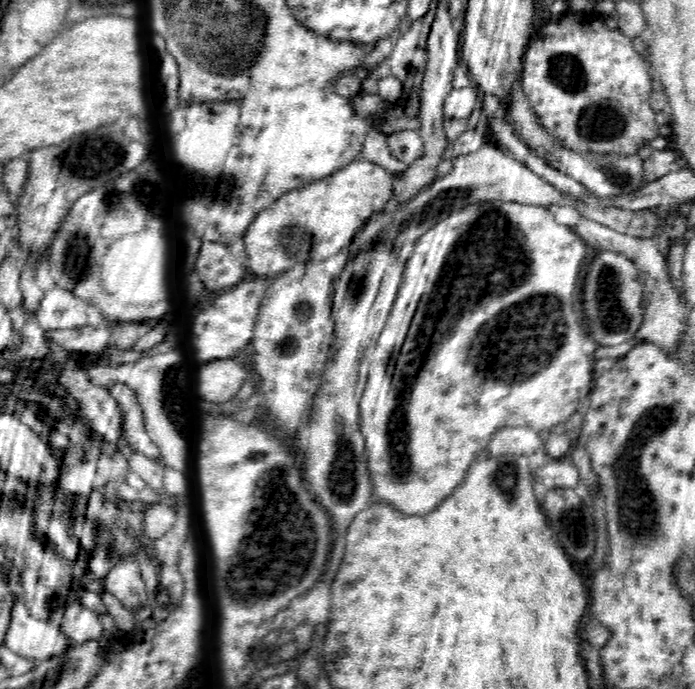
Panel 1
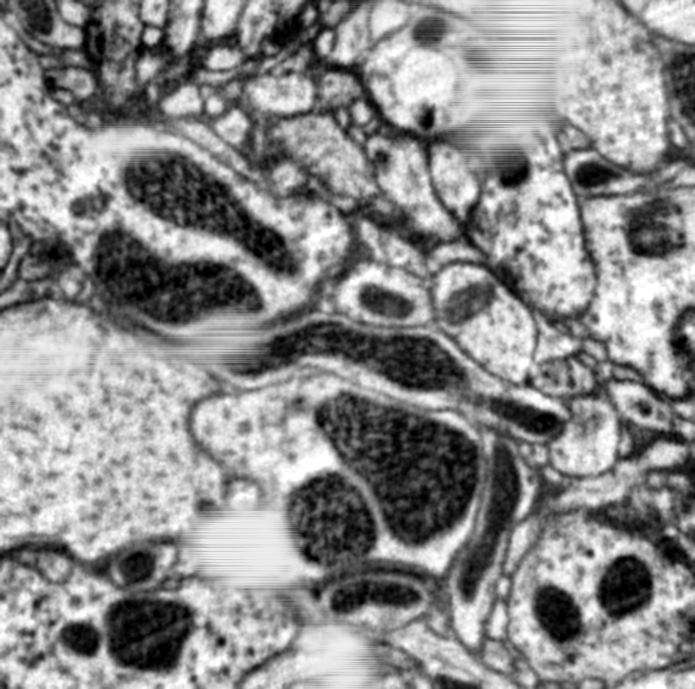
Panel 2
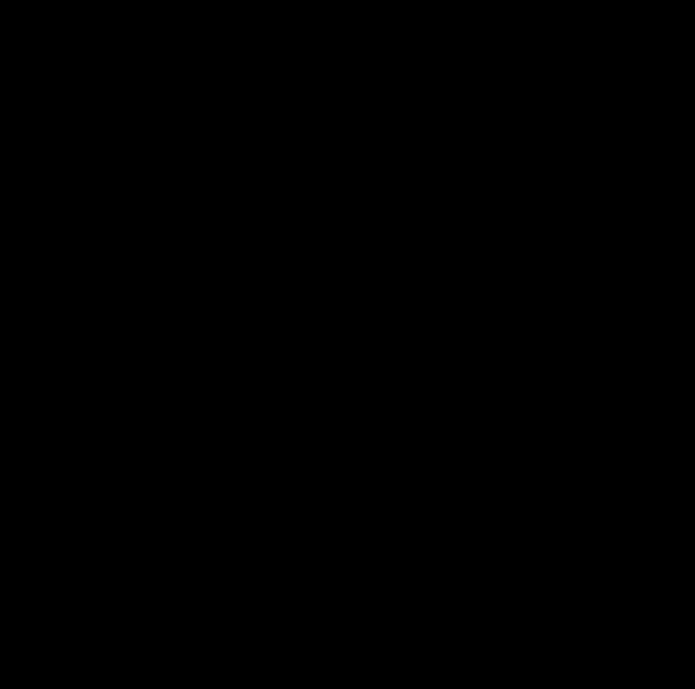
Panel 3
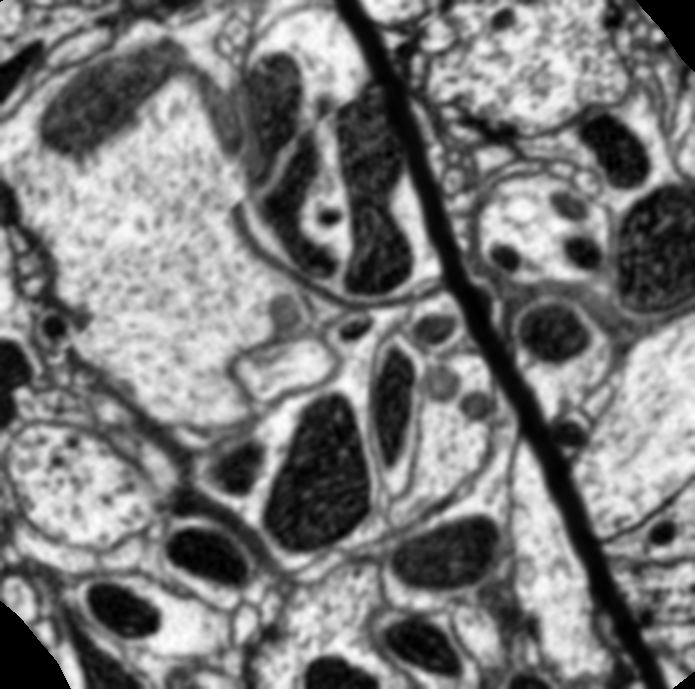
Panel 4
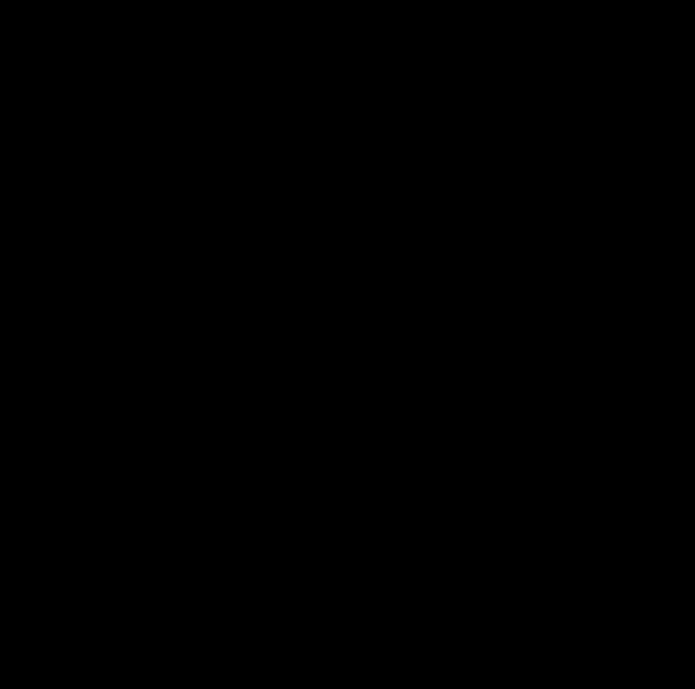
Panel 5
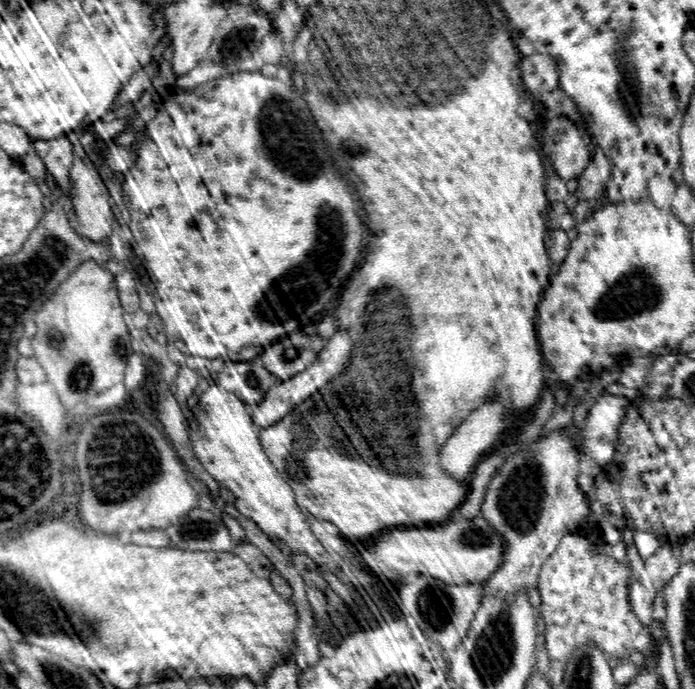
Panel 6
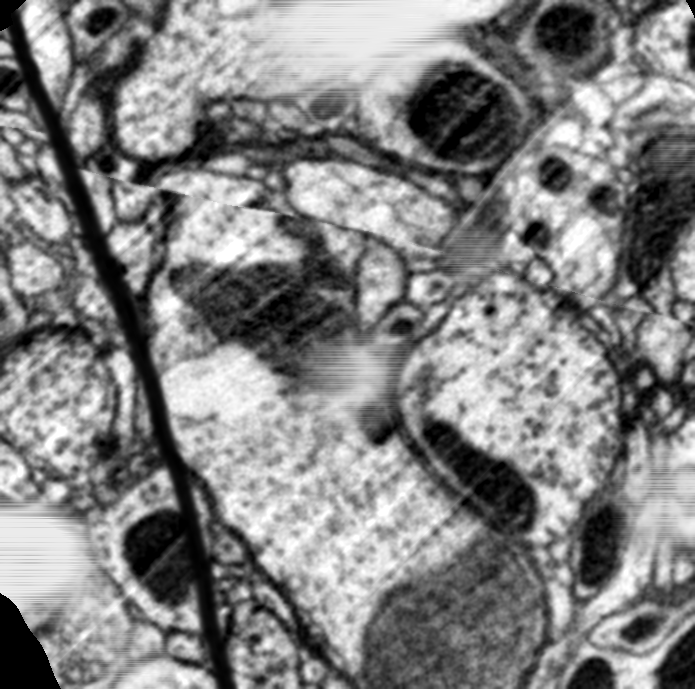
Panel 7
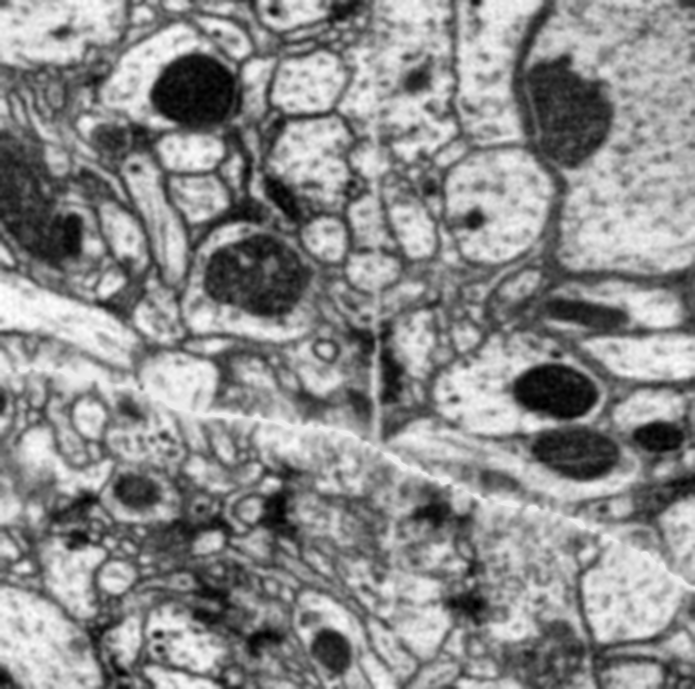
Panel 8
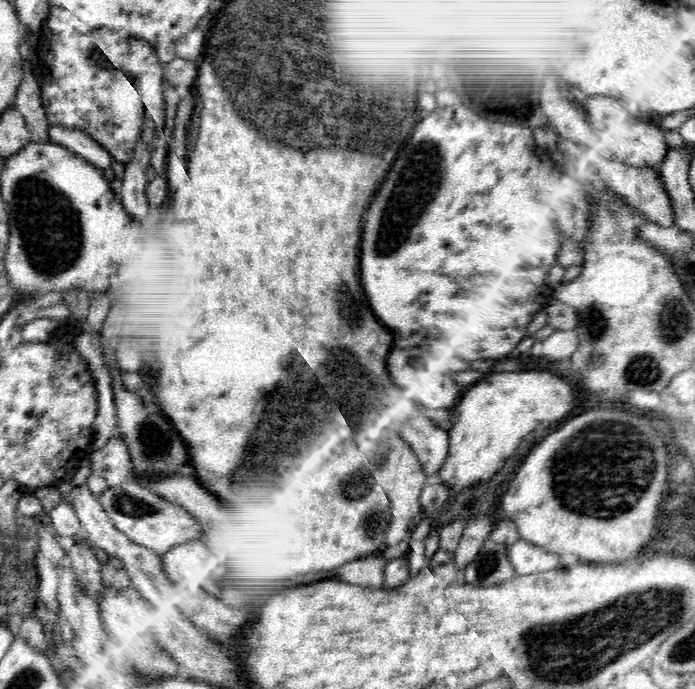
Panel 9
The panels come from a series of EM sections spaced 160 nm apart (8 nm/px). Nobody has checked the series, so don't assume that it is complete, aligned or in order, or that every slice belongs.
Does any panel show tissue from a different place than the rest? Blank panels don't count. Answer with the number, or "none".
8

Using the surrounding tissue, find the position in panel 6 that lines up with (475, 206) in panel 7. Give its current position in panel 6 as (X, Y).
(149, 388)

